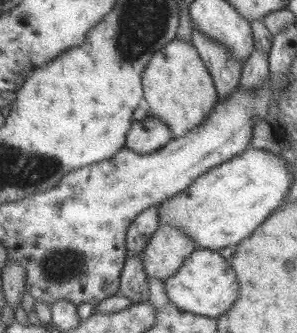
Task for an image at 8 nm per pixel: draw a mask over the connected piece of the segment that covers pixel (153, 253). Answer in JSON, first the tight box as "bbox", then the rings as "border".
{"bbox":[141,222,196,281],"border":[[[161,222],[141,254],[146,275],[160,281],[168,279],[196,249],[193,238],[181,228]]]}

